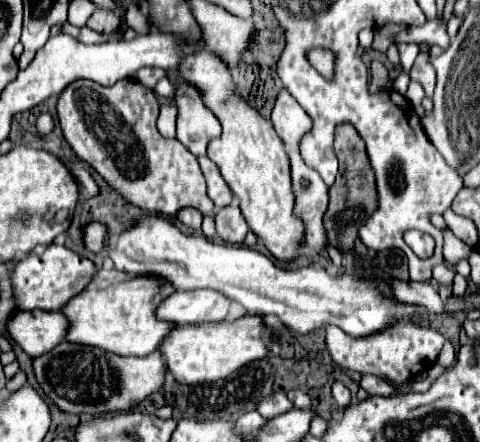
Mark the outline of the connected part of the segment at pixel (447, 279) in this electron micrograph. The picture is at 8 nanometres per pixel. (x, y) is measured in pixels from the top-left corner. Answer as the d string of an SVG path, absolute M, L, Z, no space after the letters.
M441 263L434 267L432 277L437 283L451 285L451 281L453 281L453 270L445 263Z

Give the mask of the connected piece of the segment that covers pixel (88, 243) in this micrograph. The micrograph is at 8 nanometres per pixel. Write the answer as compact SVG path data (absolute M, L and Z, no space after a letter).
M89 221L81 227L81 235L83 235L83 245L91 251L91 253L99 253L105 245L105 235L107 235L107 227L99 221Z

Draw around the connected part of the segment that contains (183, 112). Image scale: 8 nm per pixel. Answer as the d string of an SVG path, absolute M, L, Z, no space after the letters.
M169 69L169 79L175 83L175 101L179 107L177 115L177 139L195 155L207 155L207 145L211 139L219 137L221 125L215 113L203 105L203 99L195 87L177 85L177 73Z

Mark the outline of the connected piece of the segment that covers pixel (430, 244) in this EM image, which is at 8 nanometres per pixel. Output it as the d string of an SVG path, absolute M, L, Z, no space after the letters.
M407 231L407 233L403 235L403 239L405 239L405 243L411 247L411 251L417 253L417 257L421 257L421 259L431 257L435 242L430 235L420 231Z

